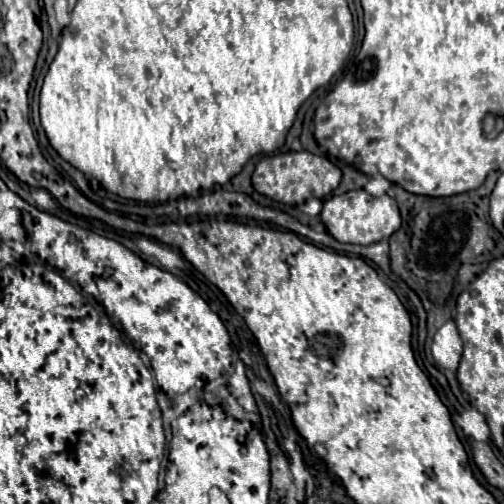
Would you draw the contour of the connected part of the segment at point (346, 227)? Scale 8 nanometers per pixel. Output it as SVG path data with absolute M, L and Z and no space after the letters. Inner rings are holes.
M351 190L341 196L329 196L323 202L321 210L321 222L329 230L329 234L339 240L339 242L349 242L349 244L373 244L379 240L389 238L399 226L401 226L401 216L397 202L393 198L385 196L371 196L365 190Z

